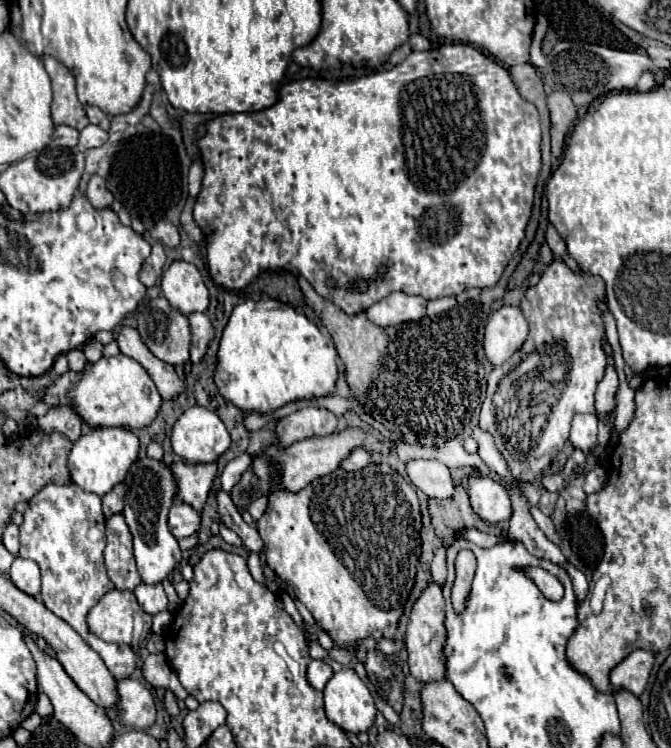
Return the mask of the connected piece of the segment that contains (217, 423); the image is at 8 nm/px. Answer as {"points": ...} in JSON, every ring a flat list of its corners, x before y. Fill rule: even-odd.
{"points":[[194,406,176,420,170,442,172,450,186,462,214,462,228,450,230,434,214,412]]}

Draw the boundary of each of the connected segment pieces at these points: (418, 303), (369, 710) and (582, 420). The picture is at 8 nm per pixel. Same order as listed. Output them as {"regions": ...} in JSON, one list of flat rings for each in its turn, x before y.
{"regions":[[[392,292,384,300,372,304,366,310,368,320,378,326,394,326,408,320,420,320,426,316,426,300,422,296,408,296,404,292]],[[352,670,334,672,324,688,326,716,348,732,366,732,374,724,376,706,366,682]],[[576,414,572,420,570,442,574,444,574,448,580,448,584,454,588,454,596,442,596,432,598,432,596,414]]]}

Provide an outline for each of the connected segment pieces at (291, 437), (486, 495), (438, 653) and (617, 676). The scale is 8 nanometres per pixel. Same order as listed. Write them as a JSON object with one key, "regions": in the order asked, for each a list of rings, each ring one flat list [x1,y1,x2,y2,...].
{"regions":[[[302,408,296,410,276,422,276,444,280,448,288,448,288,444,294,444,296,440,308,438,308,436,324,436,332,434,338,426,338,418,326,410,326,408]],[[470,476,468,484,468,498,474,512,488,524,498,524,510,518,512,506,506,494,506,488,488,476]],[[430,582,420,598,414,602,410,618,408,618,408,628,406,628,406,648,408,648,408,666,412,676,416,676,420,682,432,682,432,680,442,680,446,670,444,670,444,658,442,658,442,646,446,640,446,630,444,630,444,598,442,590,436,582]],[[634,650,612,670,610,676,612,690,628,688,632,694,640,696,648,684,652,668,654,668,654,654,648,650]]]}

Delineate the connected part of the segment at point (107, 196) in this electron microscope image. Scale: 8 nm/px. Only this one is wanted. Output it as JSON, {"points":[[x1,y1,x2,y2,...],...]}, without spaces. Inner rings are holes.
{"points":[[92,174,90,182,88,182,86,196,88,196,88,200,90,200,90,204,94,208,106,208,114,200,112,194,110,194,110,190,106,188,106,178,100,176,100,174]]}

